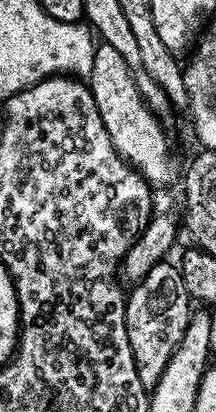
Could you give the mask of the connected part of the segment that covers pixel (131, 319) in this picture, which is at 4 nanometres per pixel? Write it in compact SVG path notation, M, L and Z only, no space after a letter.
M165 259L159 261L144 278L131 286L124 302L126 315L126 335L130 339L132 362L136 364L138 379L142 379L145 389L151 390L162 379L166 363L174 355L178 343L188 326L190 294L186 291L180 274L179 264Z

